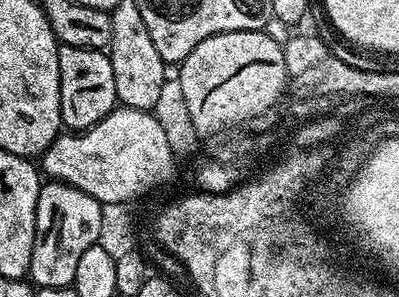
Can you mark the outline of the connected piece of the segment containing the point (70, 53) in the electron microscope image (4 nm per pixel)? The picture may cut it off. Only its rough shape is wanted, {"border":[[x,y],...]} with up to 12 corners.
{"border":[[60,44],[60,123],[118,107],[107,51]]}

